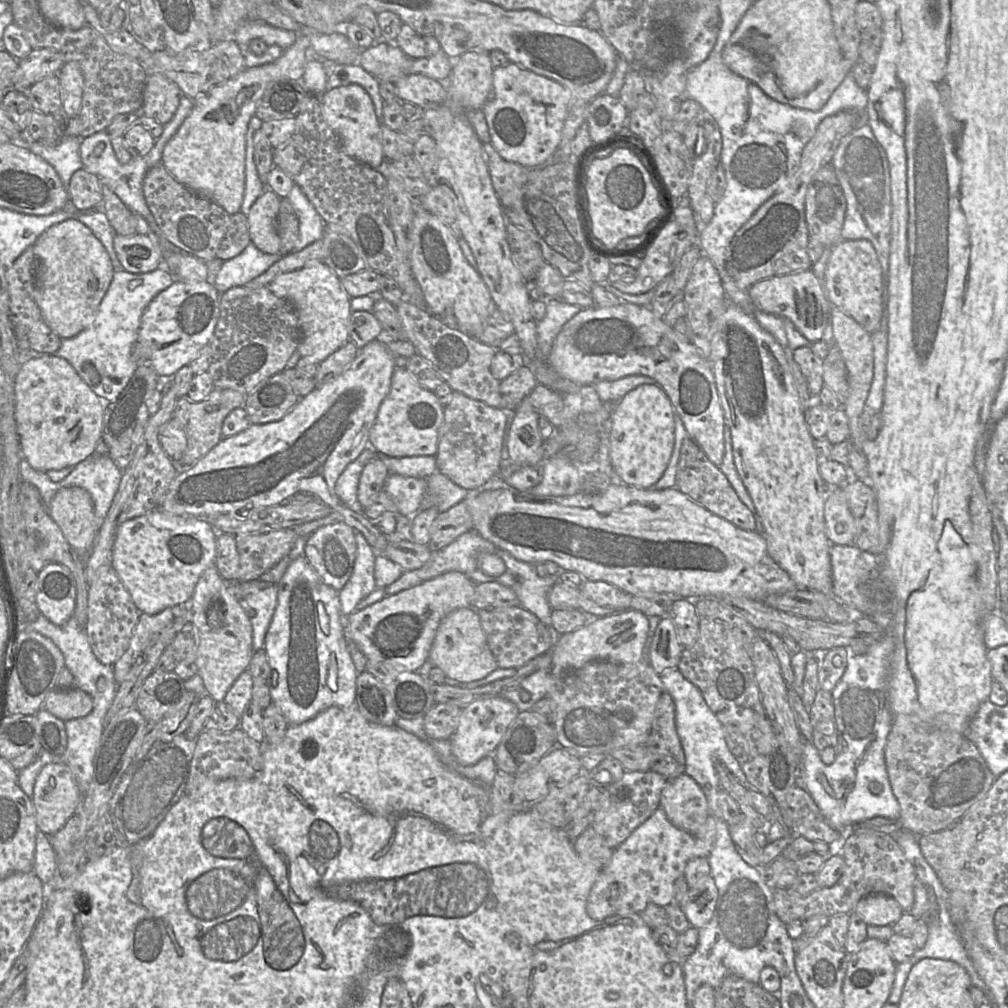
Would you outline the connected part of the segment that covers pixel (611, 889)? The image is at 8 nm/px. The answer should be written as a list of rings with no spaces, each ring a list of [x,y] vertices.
[[[662,807],[640,824],[617,848],[609,862],[600,868],[586,904],[587,914],[604,920],[616,914],[641,913],[649,904],[666,906],[674,900],[674,883],[684,875],[686,864],[696,857],[708,857],[716,839],[716,821],[710,814],[695,833],[673,825]]]

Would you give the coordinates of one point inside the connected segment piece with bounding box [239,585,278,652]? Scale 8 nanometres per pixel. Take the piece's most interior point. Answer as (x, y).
(259, 606)

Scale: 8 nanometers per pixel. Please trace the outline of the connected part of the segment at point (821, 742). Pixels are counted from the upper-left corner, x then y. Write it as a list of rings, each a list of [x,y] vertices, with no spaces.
[[[818,690],[812,706],[808,710],[813,728],[812,743],[819,752],[826,747],[836,748],[837,727],[834,719],[834,703],[831,692]]]

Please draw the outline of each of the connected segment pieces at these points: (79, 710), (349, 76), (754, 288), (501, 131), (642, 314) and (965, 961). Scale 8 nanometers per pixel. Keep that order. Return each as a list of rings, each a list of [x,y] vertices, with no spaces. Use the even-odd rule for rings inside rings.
[[[75,687],[52,689],[42,708],[60,720],[68,721],[87,716],[93,709],[93,700],[89,694]]]
[[[359,64],[337,65],[329,74],[326,90],[332,90],[349,84],[362,86],[372,99],[377,119],[383,123],[385,102],[380,95],[379,82],[375,76],[368,73]]]
[[[811,269],[763,279],[751,285],[748,293],[761,311],[791,320],[810,343],[822,340],[833,306],[828,300],[823,284]]]
[[[510,62],[493,70],[492,96],[482,107],[491,144],[506,161],[535,168],[559,147],[569,111],[569,93],[558,81]]]
[[[621,302],[618,305],[610,307],[600,307],[594,305],[588,308],[583,308],[562,327],[561,331],[556,336],[551,352],[547,358],[547,364],[562,378],[570,380],[579,385],[594,386],[600,381],[614,381],[628,375],[644,375],[654,379],[669,397],[674,410],[678,413],[684,424],[688,437],[692,438],[698,444],[698,446],[703,450],[703,452],[713,464],[719,467],[722,463],[725,451],[724,412],[717,391],[711,363],[708,359],[702,357],[691,340],[686,340],[683,336],[678,334],[673,327],[668,326],[664,322],[663,318],[658,318],[655,316],[650,307],[631,304],[628,302]]]
[[[901,831],[897,835],[892,836],[895,836],[895,839],[903,850],[905,857],[915,867],[917,875],[914,887],[915,898],[910,913],[917,919],[924,919],[928,924],[928,938],[924,947],[917,949],[909,960],[896,964],[895,979],[888,997],[888,1002],[891,1004],[898,1004],[911,968],[923,958],[954,961],[962,966],[968,974],[971,972],[976,973],[976,969],[960,939],[960,936],[958,935],[956,927],[952,923],[948,908],[948,891],[943,887],[936,872],[924,858],[919,844],[919,836],[909,831]],[[927,888],[929,891],[927,891]]]

